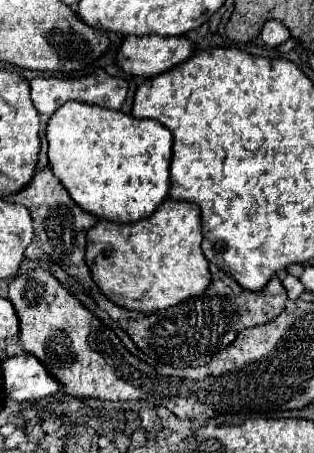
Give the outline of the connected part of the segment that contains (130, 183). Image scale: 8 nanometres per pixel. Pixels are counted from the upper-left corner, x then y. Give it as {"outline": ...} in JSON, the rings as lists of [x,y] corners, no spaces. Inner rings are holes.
{"outline":[[[65,102],[47,122],[49,168],[73,202],[111,222],[135,222],[153,214],[169,196],[171,132],[155,120],[133,118],[119,110]]]}

